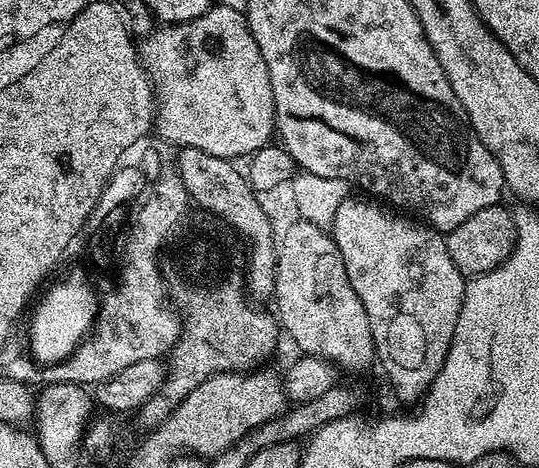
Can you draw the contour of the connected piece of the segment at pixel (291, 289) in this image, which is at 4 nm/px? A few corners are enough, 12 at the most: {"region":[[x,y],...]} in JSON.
{"region":[[302,219],[276,246],[284,336],[338,370],[374,368],[339,247]]}

